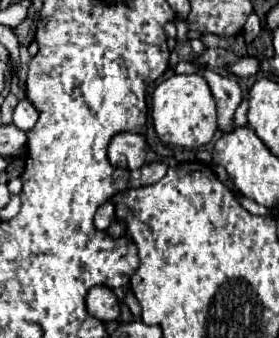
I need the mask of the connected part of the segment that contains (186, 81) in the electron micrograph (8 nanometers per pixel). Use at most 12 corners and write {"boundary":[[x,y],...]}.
{"boundary":[[173,74],[153,92],[163,144],[197,148],[217,130],[201,74]]}

